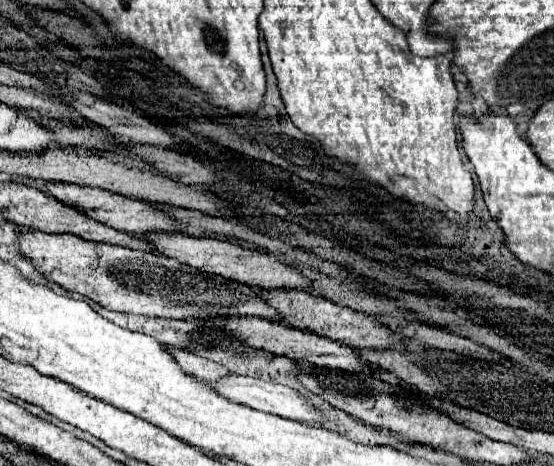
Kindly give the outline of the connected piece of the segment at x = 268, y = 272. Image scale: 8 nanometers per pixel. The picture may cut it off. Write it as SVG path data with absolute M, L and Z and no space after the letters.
M150 232L144 236L146 242L152 244L154 254L168 256L178 260L180 264L188 264L192 268L198 268L208 274L218 274L228 280L236 280L254 288L264 288L264 290L276 290L276 288L298 288L306 290L312 282L296 272L294 268L280 264L272 256L264 252L254 252L254 250L244 250L242 246L236 246L232 242L222 242L222 240L212 240L212 238L192 238L186 234L174 234L174 232Z

